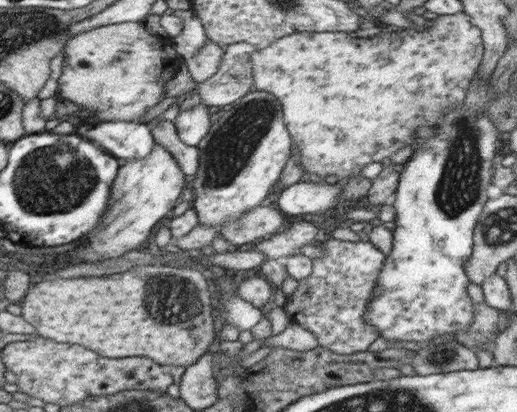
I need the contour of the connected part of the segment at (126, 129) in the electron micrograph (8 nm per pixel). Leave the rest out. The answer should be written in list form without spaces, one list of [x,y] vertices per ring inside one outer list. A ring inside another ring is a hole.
[[[99,121],[99,125],[83,125],[82,136],[93,143],[99,148],[107,151],[107,153],[115,156],[121,161],[135,158],[143,158],[153,152],[153,144],[155,139],[152,132],[143,122],[134,121]]]

